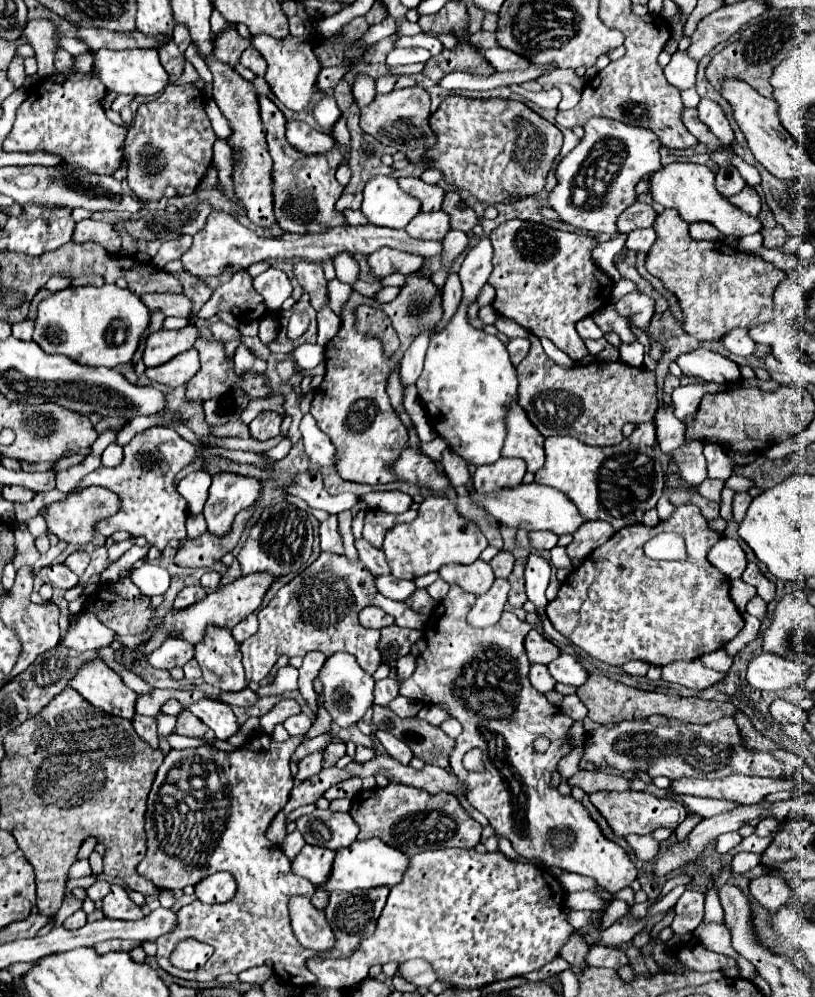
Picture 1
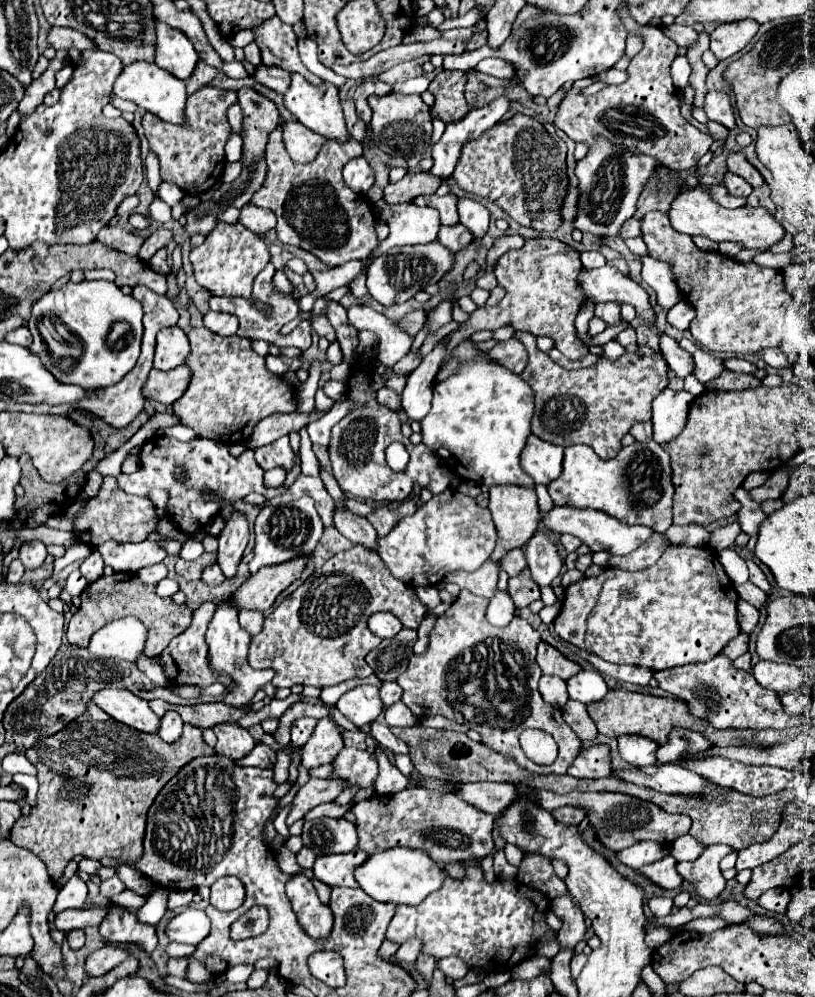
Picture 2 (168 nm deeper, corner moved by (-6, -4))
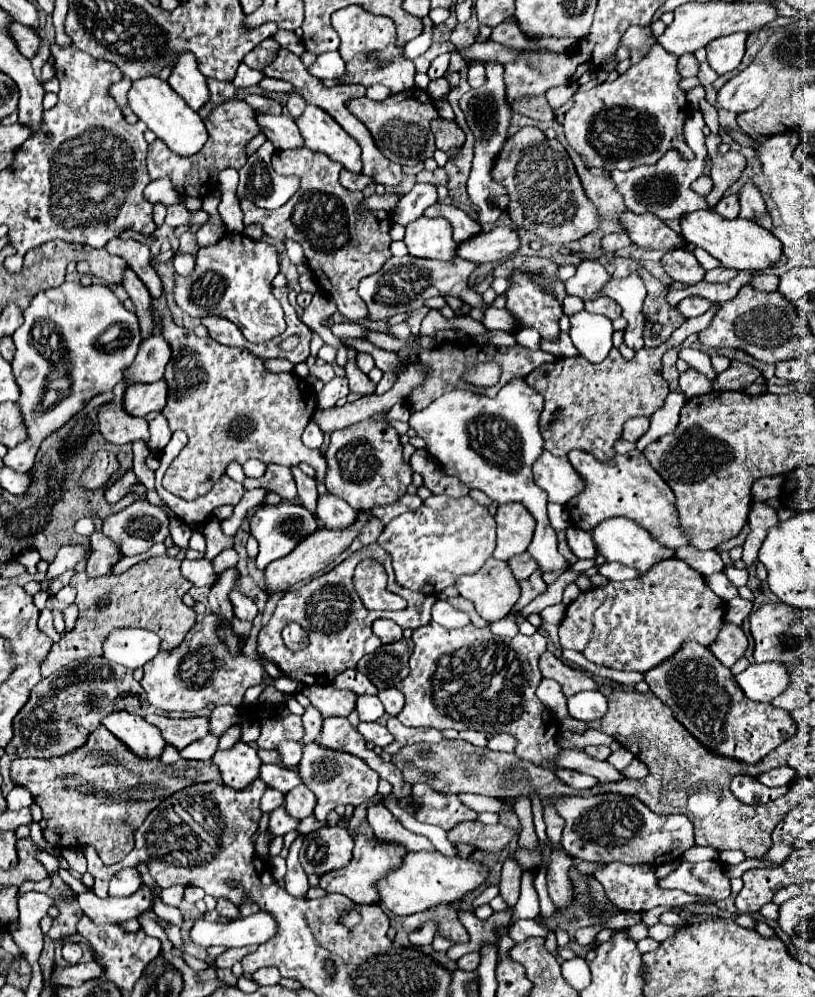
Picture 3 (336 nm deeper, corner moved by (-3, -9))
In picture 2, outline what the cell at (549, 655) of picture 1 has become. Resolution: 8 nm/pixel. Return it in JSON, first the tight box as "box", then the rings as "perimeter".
{"box":[537,642,581,680],"perimeter":[[[539,642],[539,646],[537,646],[537,664],[541,666],[543,674],[559,676],[563,680],[571,678],[573,674],[577,674],[581,670],[579,664],[565,658],[557,648],[553,648],[547,642]]]}

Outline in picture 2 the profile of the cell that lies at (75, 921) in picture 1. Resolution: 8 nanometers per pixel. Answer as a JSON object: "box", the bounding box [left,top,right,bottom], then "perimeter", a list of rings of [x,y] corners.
{"box":[67,928,85,948],"perimeter":[[[75,928],[75,930],[71,930],[71,932],[67,932],[67,942],[69,942],[69,946],[71,948],[81,948],[83,944],[85,944],[85,930],[81,930],[81,928]]]}

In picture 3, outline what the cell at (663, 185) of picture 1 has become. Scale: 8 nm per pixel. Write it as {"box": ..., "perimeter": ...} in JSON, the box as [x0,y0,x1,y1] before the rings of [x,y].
{"box":[680,209,782,271],"perimeter":[[[708,209],[708,211],[688,213],[684,215],[684,219],[680,219],[680,223],[684,239],[708,251],[714,259],[720,261],[720,267],[736,271],[764,271],[768,267],[774,267],[782,257],[782,243],[774,237],[770,229],[764,229],[758,223],[748,223],[740,217],[736,217],[736,221],[734,219],[728,221],[714,209]]]}

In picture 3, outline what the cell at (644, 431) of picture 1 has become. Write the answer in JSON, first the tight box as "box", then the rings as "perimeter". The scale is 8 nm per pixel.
{"box":[622,417,650,443],"perimeter":[[[634,417],[634,419],[628,419],[626,425],[624,425],[622,439],[636,443],[636,441],[648,431],[648,427],[650,427],[650,419],[648,419],[648,417]]]}

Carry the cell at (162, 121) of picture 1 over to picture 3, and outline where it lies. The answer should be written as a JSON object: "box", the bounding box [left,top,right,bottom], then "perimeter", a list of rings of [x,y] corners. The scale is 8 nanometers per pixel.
{"box":[146,101,260,197],"perimeter":[[[228,101],[212,111],[212,115],[204,121],[208,127],[208,143],[204,145],[204,151],[200,155],[194,155],[192,159],[182,159],[180,155],[172,155],[168,147],[156,139],[152,145],[148,145],[148,157],[146,157],[146,167],[152,179],[162,179],[168,177],[174,187],[186,195],[186,197],[206,197],[218,189],[218,173],[222,169],[234,167],[240,169],[248,155],[246,155],[246,145],[260,135],[260,127],[254,121],[254,109],[246,101]]]}

